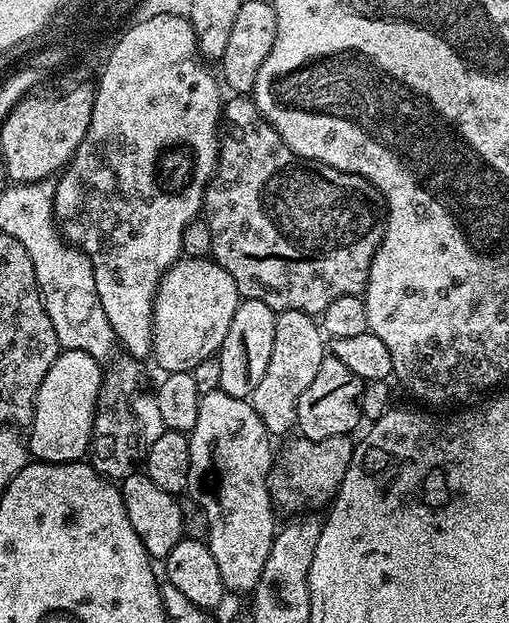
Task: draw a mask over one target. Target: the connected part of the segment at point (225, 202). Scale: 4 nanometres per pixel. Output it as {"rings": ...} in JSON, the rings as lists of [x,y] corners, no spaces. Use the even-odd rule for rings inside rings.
{"rings":[[[234,94],[226,98],[223,103],[223,122],[219,128],[219,150],[217,153],[217,170],[213,173],[213,180],[209,188],[205,190],[205,206],[203,208],[203,220],[210,227],[212,258],[231,277],[237,286],[237,294],[241,299],[254,299],[263,301],[275,312],[302,311],[308,315],[317,317],[322,311],[335,301],[335,297],[347,297],[348,295],[361,295],[367,285],[367,277],[371,269],[371,261],[375,257],[377,247],[381,244],[381,238],[385,232],[385,199],[363,177],[355,173],[347,173],[335,169],[331,165],[316,163],[314,159],[300,159],[279,137],[279,133],[259,113],[259,109],[253,104],[249,95]]]}

